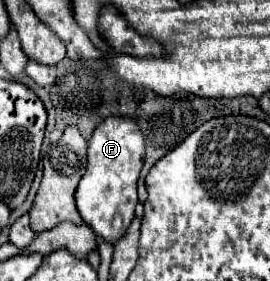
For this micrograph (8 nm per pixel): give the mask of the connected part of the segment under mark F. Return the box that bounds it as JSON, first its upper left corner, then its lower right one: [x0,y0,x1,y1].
[76,116,144,244]

